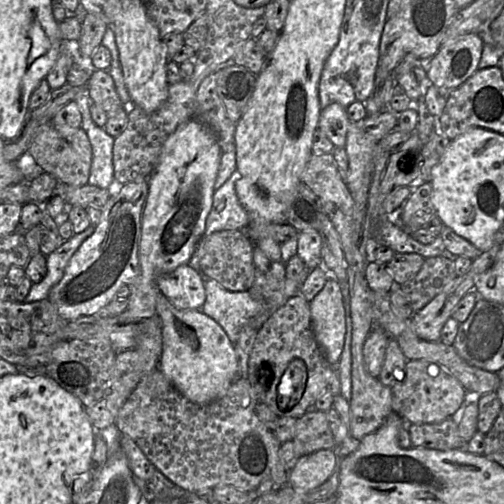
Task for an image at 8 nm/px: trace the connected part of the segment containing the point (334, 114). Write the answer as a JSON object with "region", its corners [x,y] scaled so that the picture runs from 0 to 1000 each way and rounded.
{"region":[[[659,204],[635,222],[631,256],[635,256],[671,294],[683,294],[694,240],[687,214],[671,204]]]}

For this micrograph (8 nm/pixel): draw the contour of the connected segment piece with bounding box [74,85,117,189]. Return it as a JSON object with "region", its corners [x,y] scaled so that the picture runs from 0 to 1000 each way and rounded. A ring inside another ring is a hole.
{"region":[[[175,171],[151,187],[147,196],[163,228],[161,252],[171,262],[183,290],[183,323],[175,363],[206,375],[226,375],[224,288],[228,274],[206,254],[188,246],[179,226]]]}

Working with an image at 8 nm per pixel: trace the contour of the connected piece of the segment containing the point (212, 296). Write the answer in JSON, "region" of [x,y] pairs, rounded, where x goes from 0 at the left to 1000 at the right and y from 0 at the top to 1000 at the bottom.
{"region":[[[417,552],[407,556],[407,579],[401,619],[442,651],[464,685],[482,649],[526,617],[524,597],[504,595],[492,577],[452,577]]]}

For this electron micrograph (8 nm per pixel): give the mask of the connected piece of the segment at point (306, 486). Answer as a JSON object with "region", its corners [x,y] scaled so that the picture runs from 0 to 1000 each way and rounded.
{"region":[[[633,893],[601,903],[573,937],[573,958],[591,976],[609,976],[645,958],[671,929],[663,893]]]}

